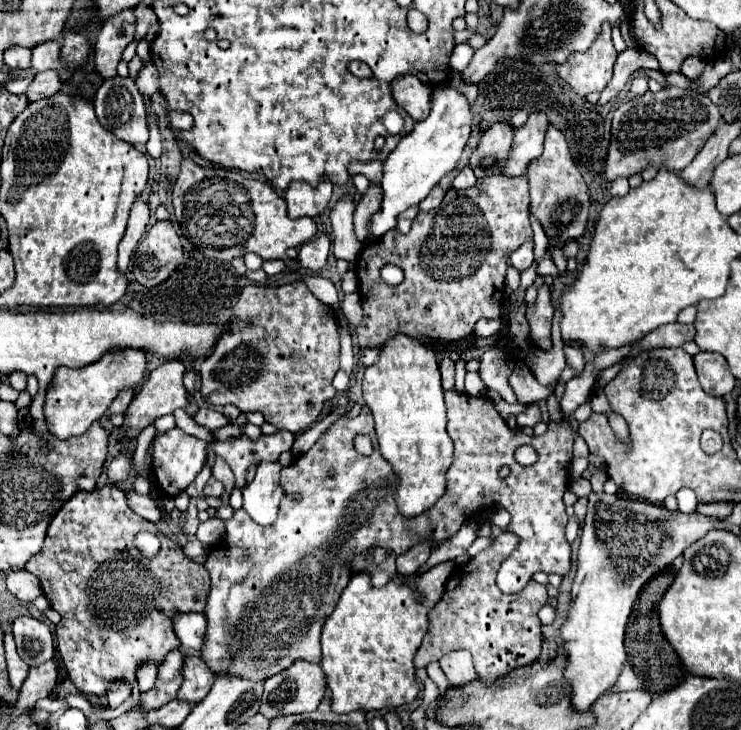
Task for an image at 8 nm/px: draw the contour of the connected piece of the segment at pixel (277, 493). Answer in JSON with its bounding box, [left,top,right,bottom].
[242,462,284,526]

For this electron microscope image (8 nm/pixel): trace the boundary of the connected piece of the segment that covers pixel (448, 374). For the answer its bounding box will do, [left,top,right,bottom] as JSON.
[440,356,454,390]

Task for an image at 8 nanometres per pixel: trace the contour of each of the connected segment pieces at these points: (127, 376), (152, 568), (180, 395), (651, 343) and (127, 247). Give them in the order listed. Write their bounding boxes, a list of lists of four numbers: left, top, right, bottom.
[[44,350,148,440],[24,484,210,696],[122,358,190,438],[630,322,694,356],[118,200,150,272]]

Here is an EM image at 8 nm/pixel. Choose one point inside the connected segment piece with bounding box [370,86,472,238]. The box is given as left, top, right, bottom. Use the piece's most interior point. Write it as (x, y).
(431, 150)

